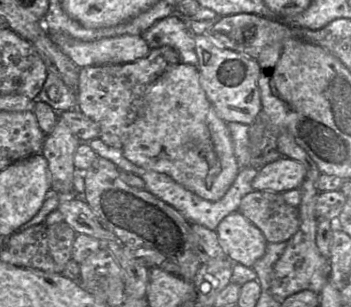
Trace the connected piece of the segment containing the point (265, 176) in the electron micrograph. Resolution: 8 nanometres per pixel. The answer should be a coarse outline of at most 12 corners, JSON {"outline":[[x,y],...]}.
{"outline":[[288,157],[262,166],[254,190],[284,193],[306,169]]}

